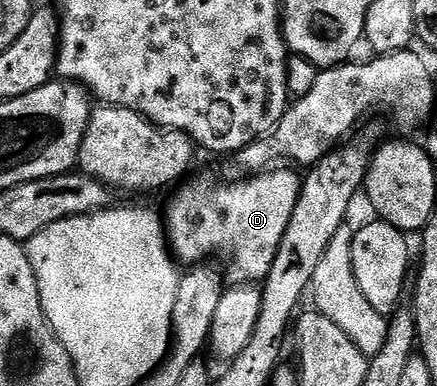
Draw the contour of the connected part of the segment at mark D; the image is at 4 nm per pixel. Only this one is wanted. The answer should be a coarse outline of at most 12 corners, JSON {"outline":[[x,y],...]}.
{"outline":[[274,167],[178,184],[163,212],[185,267],[264,282],[301,198]]}

